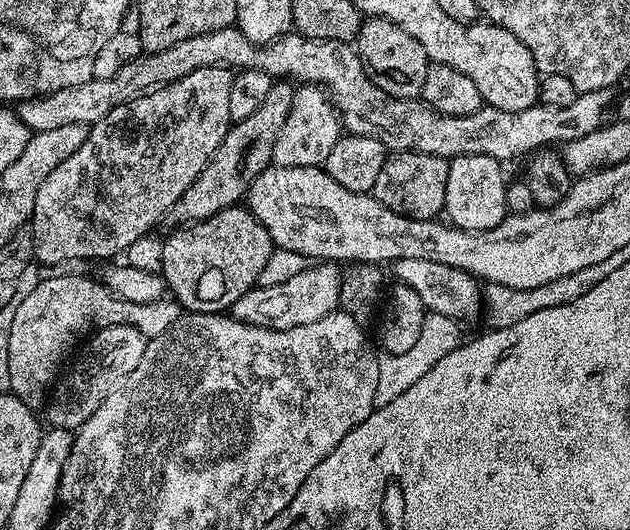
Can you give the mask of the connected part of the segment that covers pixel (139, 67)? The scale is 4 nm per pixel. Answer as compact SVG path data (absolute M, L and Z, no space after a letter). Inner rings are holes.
M233 25L226 29L214 29L214 33L202 33L198 37L186 37L186 41L178 41L178 45L170 45L170 49L161 51L149 51L141 53L134 61L126 61L114 77L106 79L87 79L82 85L74 85L70 89L55 91L49 95L42 95L38 99L26 99L19 104L18 114L29 132L45 131L46 129L58 129L67 123L94 124L102 121L110 109L118 109L118 105L128 103L140 95L149 95L160 87L170 85L186 73L194 73L199 67L227 67L229 69L247 69L250 71L261 71L271 75L276 81L295 81L300 85L319 85L326 92L335 112L340 116L343 130L349 135L361 135L362 137L374 137L374 141L382 141L382 145L389 152L417 151L427 155L485 155L494 157L501 161L512 159L515 155L524 155L537 152L539 149L547 148L550 143L565 145L576 138L586 137L601 128L605 122L604 110L612 99L613 92L586 91L580 93L572 105L561 108L537 105L522 111L503 111L497 107L484 105L472 115L450 116L442 115L433 111L431 107L411 99L399 99L390 93L386 93L368 75L364 63L360 60L355 50L347 42L339 39L310 39L299 33L285 33L272 43L255 43L250 41L241 33L239 27Z

